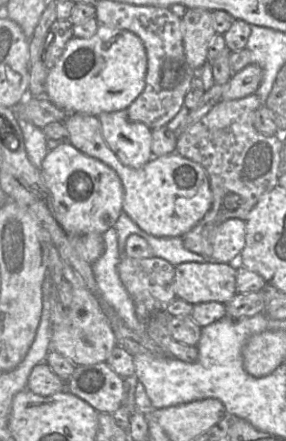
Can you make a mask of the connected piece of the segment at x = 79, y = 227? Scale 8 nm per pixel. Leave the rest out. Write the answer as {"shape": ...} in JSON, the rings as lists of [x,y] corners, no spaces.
{"shape":[[[62,142],[56,148],[48,150],[40,171],[51,192],[57,219],[68,234],[103,234],[115,226],[123,211],[123,185],[110,166],[82,153],[70,142]]]}

